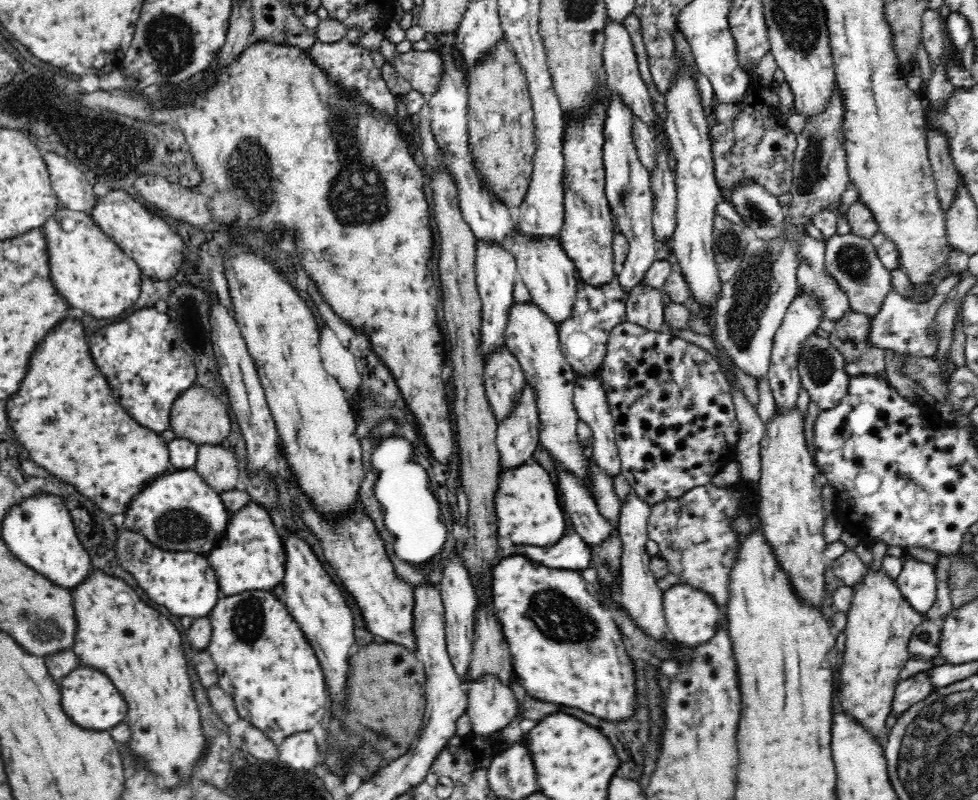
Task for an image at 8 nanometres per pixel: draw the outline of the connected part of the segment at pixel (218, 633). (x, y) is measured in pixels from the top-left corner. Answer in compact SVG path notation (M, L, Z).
M252 590L220 600L210 618L212 640L208 642L208 650L216 665L217 684L233 698L240 719L260 729L278 747L288 736L310 731L328 716L329 693L320 662L282 600L272 592Z

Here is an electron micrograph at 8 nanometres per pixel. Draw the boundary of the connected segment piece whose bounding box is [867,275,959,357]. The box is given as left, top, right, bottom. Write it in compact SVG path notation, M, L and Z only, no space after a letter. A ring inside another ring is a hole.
M951 275L936 284L932 298L922 303L910 301L898 295L893 289L882 303L880 312L871 320L867 342L878 349L891 349L906 356L934 356L938 349L932 334L932 320L935 320L939 306L947 299L949 292L959 285L957 276Z

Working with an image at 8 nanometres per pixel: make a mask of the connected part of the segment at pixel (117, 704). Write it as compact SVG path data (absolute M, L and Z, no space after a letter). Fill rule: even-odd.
M86 667L72 670L66 678L62 678L60 692L62 692L64 712L78 726L84 726L88 730L108 730L126 718L128 708L124 698L120 696L120 692L114 688L114 684L106 678L106 675L98 669Z

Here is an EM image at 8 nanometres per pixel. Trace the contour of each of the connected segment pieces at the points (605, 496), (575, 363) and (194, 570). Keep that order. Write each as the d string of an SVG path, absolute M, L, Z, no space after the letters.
M594 459L589 460L592 478L592 492L593 498L596 501L598 510L602 513L604 518L614 525L618 525L618 518L620 516L620 502L614 493L613 478L606 475L596 463Z
M617 278L602 287L589 286L579 279L572 316L557 327L562 353L570 363L576 379L598 375L607 352L611 330L627 321L625 314L627 300L628 292L620 287Z
M116 526L112 547L119 566L136 578L136 582L150 596L150 600L168 606L172 614L200 618L208 616L214 608L218 600L218 582L206 558L192 552L158 550L142 534L132 532L129 528L126 530L125 526Z

